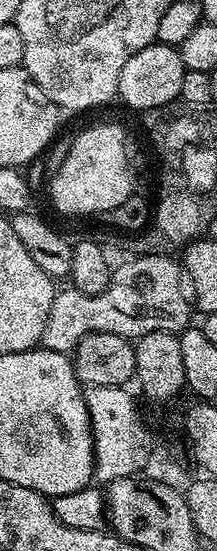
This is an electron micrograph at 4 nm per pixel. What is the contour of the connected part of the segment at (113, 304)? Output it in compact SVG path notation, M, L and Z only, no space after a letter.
M160 254L131 256L111 272L108 287L96 295L84 295L73 287L59 288L48 311L48 323L44 323L41 348L70 355L87 333L107 332L129 339L152 331L181 333L191 324L190 312L195 312L196 302L185 264L173 259Z

